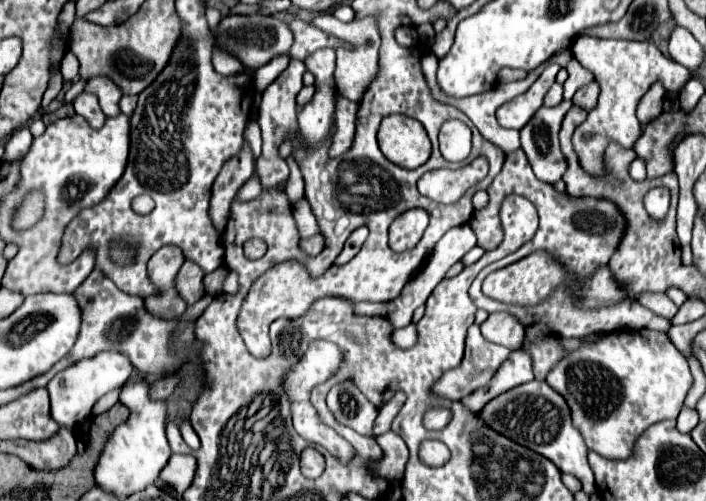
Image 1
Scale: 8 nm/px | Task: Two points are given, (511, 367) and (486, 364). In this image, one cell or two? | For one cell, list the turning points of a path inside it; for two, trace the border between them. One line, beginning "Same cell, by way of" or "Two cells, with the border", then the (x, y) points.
Two cells, with the border (460, 401), (479, 387), (486, 386), (494, 377), (496, 370), (502, 365), (502, 362), (508, 358), (511, 351)

